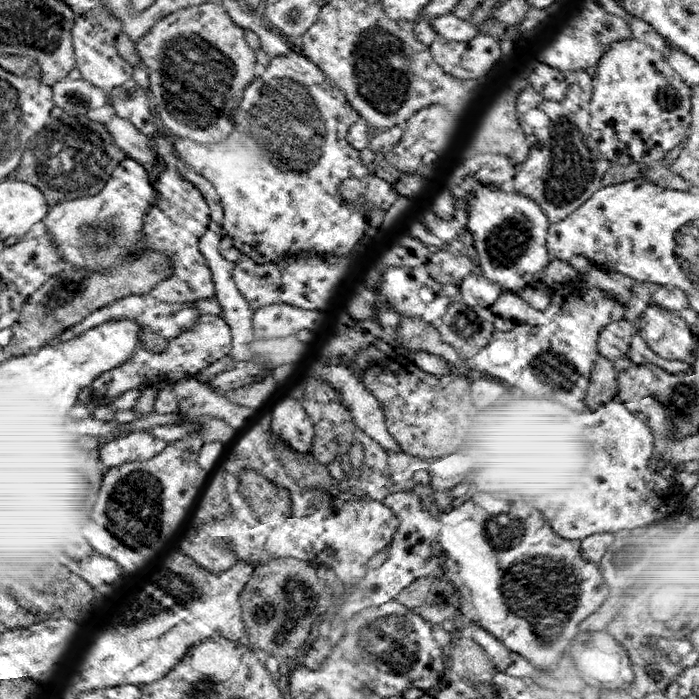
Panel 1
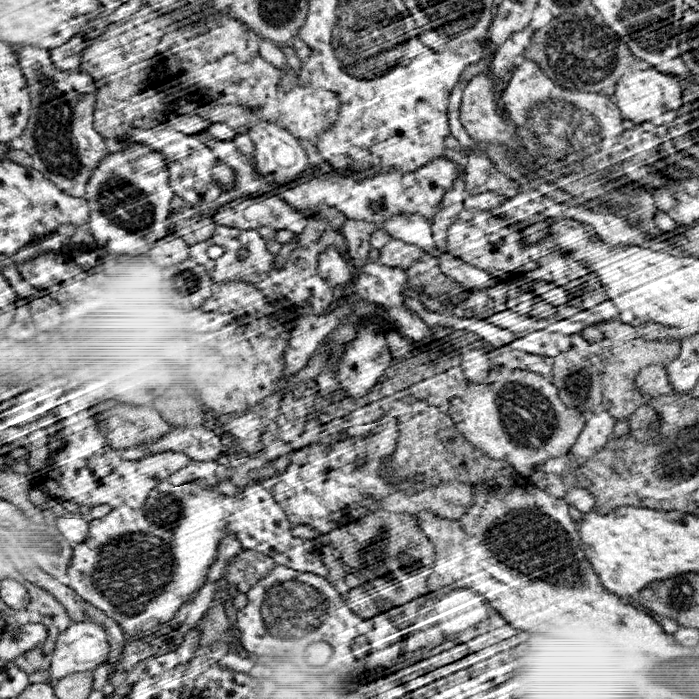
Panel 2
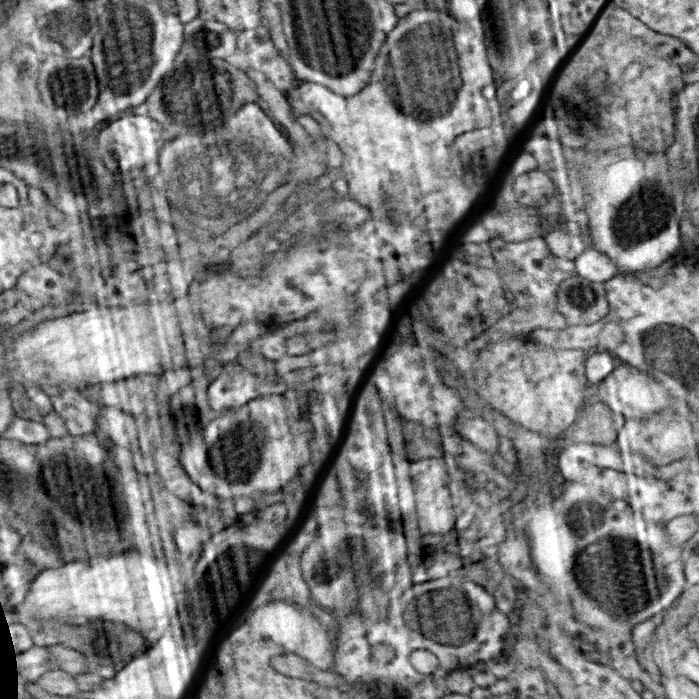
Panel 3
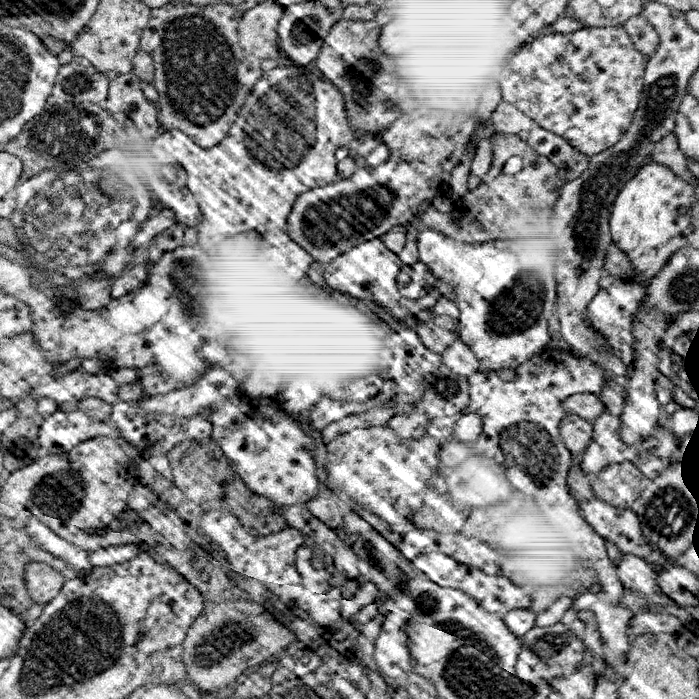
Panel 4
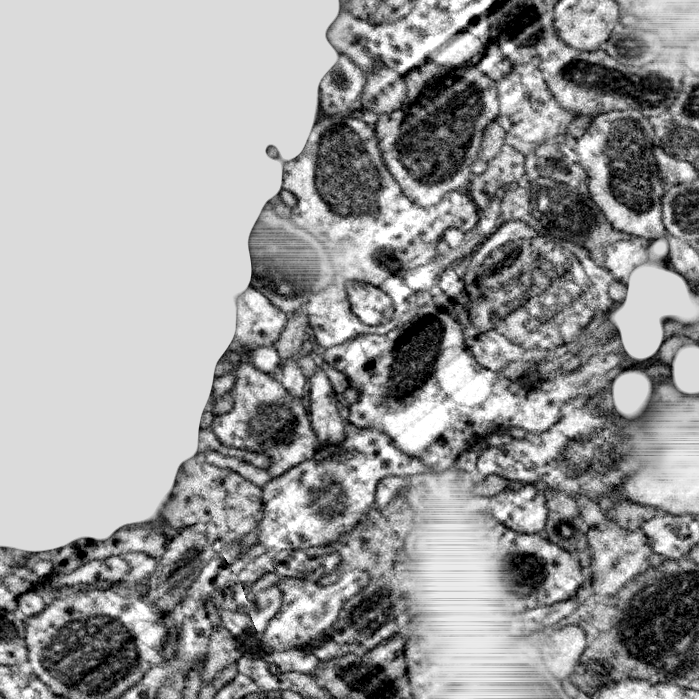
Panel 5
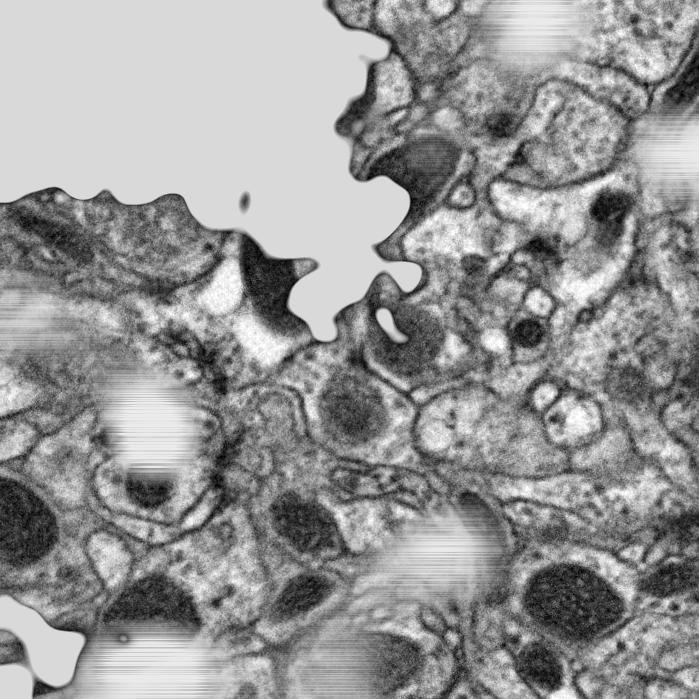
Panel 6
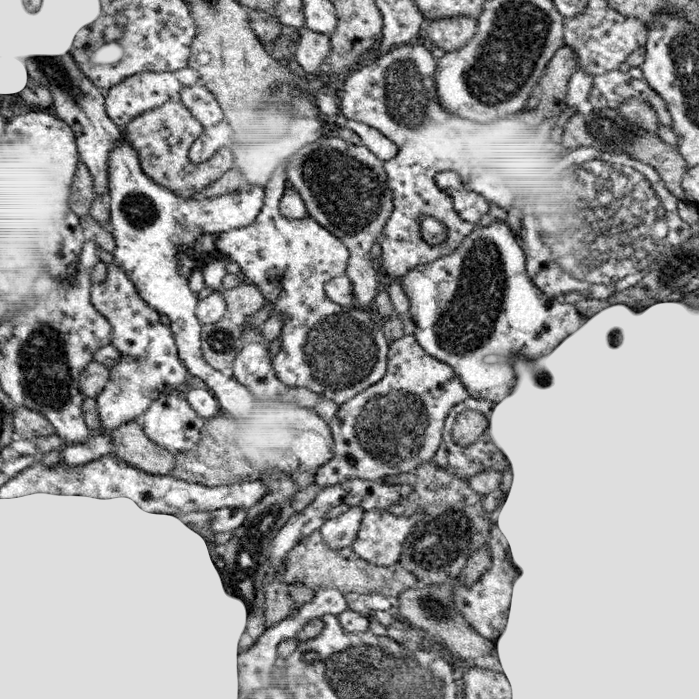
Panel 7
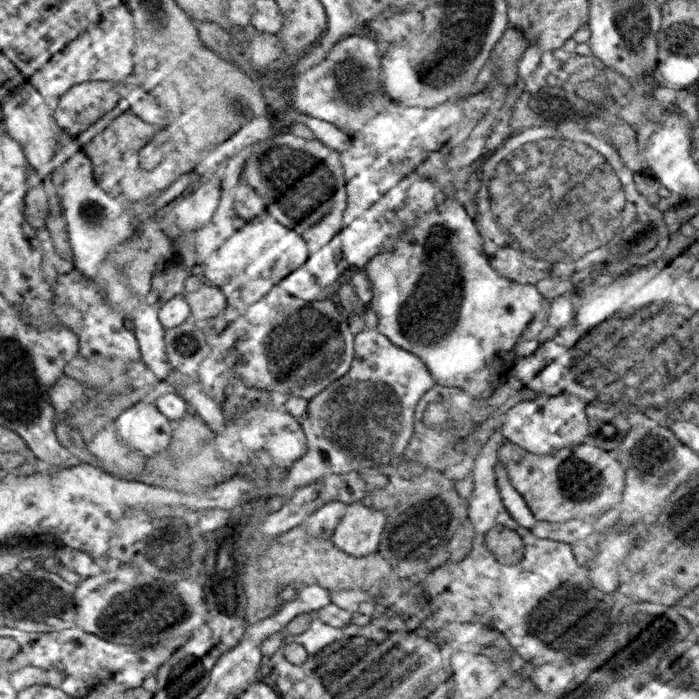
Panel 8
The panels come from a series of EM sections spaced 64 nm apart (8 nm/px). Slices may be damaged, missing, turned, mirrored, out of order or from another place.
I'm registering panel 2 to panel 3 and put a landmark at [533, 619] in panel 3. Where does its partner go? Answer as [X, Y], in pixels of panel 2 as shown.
[213, 611]

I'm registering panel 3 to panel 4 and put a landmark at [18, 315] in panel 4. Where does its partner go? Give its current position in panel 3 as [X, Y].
[172, 279]

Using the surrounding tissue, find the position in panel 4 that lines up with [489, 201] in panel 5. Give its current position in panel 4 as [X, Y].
[138, 132]

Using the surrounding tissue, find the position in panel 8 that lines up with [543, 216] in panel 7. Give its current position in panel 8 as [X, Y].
[499, 198]

